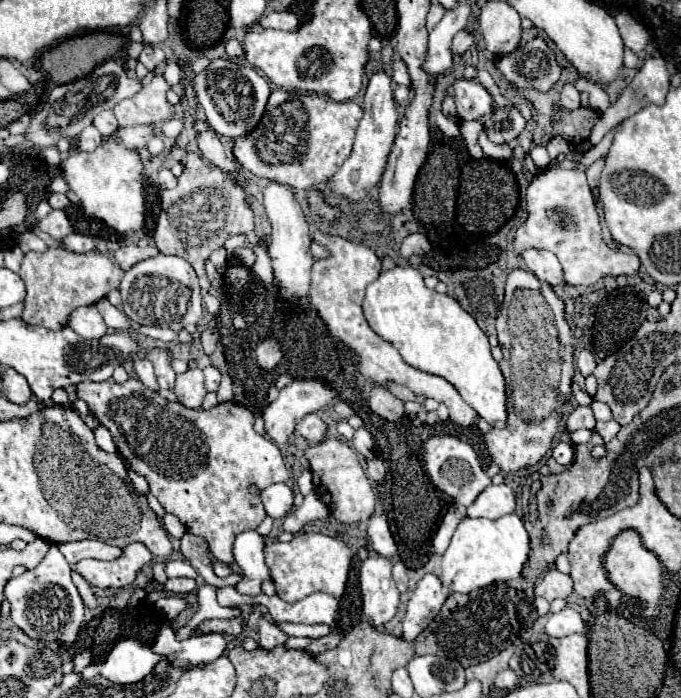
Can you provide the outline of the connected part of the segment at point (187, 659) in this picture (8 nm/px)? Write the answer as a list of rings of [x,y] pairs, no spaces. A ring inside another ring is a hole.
[[[168,623],[160,625],[156,643],[152,649],[156,653],[166,655],[174,665],[204,665],[212,663],[214,659],[222,657],[226,651],[228,641],[222,633],[208,633],[208,635],[192,635],[190,639],[178,641],[174,637],[174,631]]]

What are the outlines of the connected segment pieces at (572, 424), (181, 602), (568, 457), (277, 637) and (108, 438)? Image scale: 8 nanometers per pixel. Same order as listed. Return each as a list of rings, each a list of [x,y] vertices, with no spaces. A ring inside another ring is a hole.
[[[576,407],[568,421],[566,421],[566,431],[572,433],[576,429],[594,429],[594,415],[592,415],[592,409],[590,407]]]
[[[170,597],[170,599],[160,599],[160,611],[168,617],[168,619],[172,619],[172,617],[176,617],[180,611],[184,611],[184,609],[188,609],[190,607],[190,603],[185,599],[180,599],[180,597]]]
[[[559,443],[552,452],[552,457],[556,459],[560,465],[570,465],[570,461],[573,461],[574,449],[570,443]]]
[[[260,619],[260,623],[258,623],[258,643],[260,643],[260,647],[274,649],[274,647],[278,647],[286,641],[288,641],[288,635],[276,623],[272,623],[268,619]]]
[[[98,425],[98,427],[94,429],[94,437],[96,437],[96,443],[98,443],[100,449],[104,449],[104,451],[108,451],[108,453],[116,453],[116,445],[114,445],[112,435],[110,435],[110,431],[108,431],[106,427]]]

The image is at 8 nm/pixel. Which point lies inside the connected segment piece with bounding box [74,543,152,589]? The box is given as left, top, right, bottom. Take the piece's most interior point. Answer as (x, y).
(121, 572)

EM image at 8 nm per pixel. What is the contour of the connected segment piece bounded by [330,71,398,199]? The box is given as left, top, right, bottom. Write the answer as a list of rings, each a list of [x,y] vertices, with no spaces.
[[[386,71],[372,73],[372,77],[368,79],[368,85],[366,85],[362,109],[364,109],[364,117],[362,117],[358,131],[356,131],[352,155],[330,179],[330,187],[348,199],[362,199],[368,193],[368,189],[380,181],[384,167],[386,167],[386,159],[390,155],[390,147],[394,145],[398,111],[396,111],[396,103],[394,103],[394,95],[392,95],[390,73],[386,73]]]

